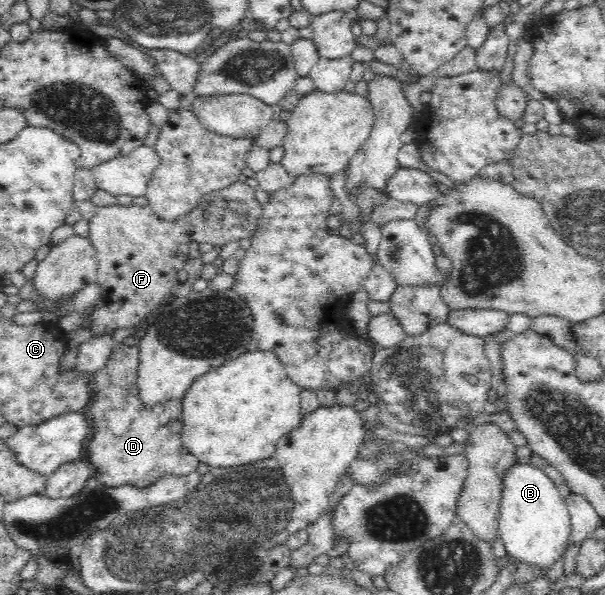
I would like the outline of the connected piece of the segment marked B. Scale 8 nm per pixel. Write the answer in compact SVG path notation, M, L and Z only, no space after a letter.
M514 465L504 476L498 535L508 555L533 568L537 566L548 570L567 550L571 536L571 517L565 498L562 498L552 480L536 466Z

